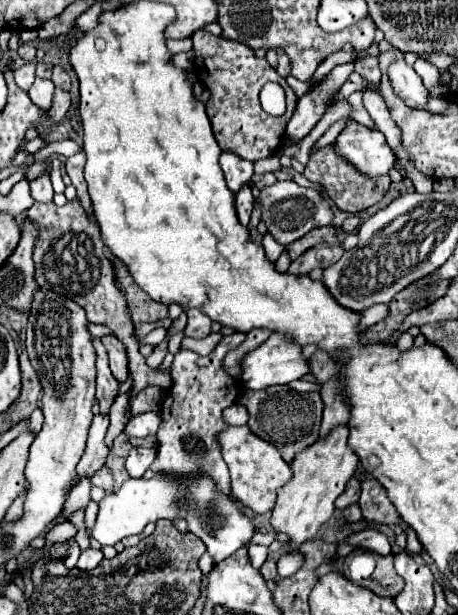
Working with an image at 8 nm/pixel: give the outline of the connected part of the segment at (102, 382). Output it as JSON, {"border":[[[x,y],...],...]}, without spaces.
{"border":[[[93,338],[93,346],[95,346],[95,352],[97,352],[97,398],[99,398],[99,404],[101,404],[101,412],[107,414],[111,404],[113,404],[113,398],[117,396],[119,382],[113,378],[113,374],[109,370],[107,350],[103,348],[101,340]]]}

